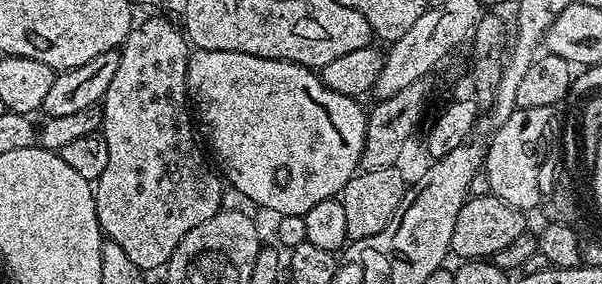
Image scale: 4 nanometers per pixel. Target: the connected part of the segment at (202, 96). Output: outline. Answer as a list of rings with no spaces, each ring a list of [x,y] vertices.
[[[194,48],[189,55],[189,62],[187,63],[187,83],[186,87],[189,88],[189,100],[191,102],[192,108],[195,110],[196,120],[205,128],[204,140],[207,142],[209,140],[208,148],[211,150],[213,148],[213,153],[217,156],[216,164],[219,166],[220,172],[223,174],[224,180],[228,182],[230,186],[239,191],[243,191],[243,195],[249,196],[251,199],[255,199],[255,203],[262,210],[270,209],[273,215],[280,215],[286,217],[287,215],[299,215],[304,217],[307,211],[311,211],[311,207],[315,207],[315,203],[323,203],[323,199],[328,197],[337,197],[340,194],[341,188],[346,185],[346,183],[353,177],[354,173],[358,172],[361,156],[363,155],[363,143],[365,142],[365,136],[367,135],[367,127],[365,122],[367,120],[366,110],[363,108],[361,110],[362,102],[355,97],[348,97],[347,95],[339,95],[339,91],[331,91],[331,87],[327,87],[323,82],[321,82],[320,76],[314,70],[303,67],[302,65],[296,65],[290,61],[276,61],[275,59],[263,59],[259,55],[247,55],[246,53],[240,53],[239,51],[207,51],[206,49]]]

